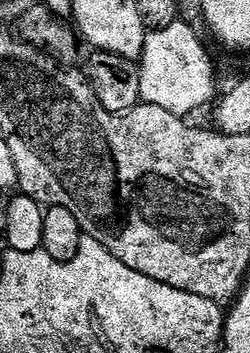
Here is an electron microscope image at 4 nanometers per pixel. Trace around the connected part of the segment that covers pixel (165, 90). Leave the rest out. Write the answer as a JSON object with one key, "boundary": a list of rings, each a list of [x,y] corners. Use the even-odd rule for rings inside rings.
{"boundary":[[[179,19],[170,27],[153,29],[149,32],[144,44],[144,53],[138,62],[140,66],[140,100],[143,104],[166,107],[166,111],[177,113],[182,118],[187,118],[188,113],[202,108],[203,105],[211,106],[213,104],[214,98],[217,96],[216,69],[212,66],[212,57],[208,54],[207,47],[200,42],[198,34],[200,33],[195,28]]]}

